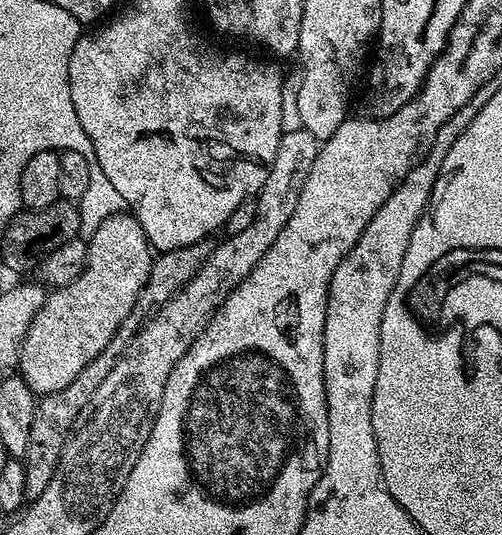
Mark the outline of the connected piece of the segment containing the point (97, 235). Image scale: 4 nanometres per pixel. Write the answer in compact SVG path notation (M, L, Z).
M121 213L106 217L101 227L87 240L87 245L85 267L69 284L55 288L45 298L20 347L19 374L37 396L66 389L66 385L70 385L70 381L74 381L78 373L82 373L82 369L86 369L86 365L90 365L106 349L106 345L110 345L114 333L135 309L138 297L150 277L154 248L135 215Z

